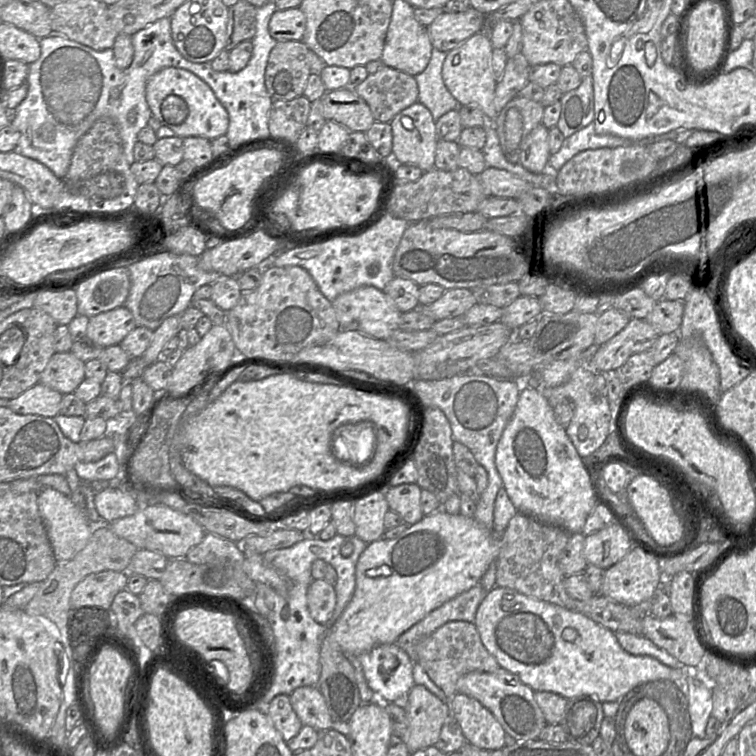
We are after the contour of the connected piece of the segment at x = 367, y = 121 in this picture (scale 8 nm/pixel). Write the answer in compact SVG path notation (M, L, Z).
M353 88L327 91L321 98L323 116L343 124L349 131L366 132L375 122L370 107Z

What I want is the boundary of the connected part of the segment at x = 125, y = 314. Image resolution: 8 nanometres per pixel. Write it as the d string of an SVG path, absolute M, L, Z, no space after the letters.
M120 306L90 317L86 337L102 347L119 345L135 327L137 325L130 310Z

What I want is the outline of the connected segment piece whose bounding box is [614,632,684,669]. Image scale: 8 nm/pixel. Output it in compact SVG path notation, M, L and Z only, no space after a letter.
M614 632L621 647L632 655L651 656L662 664L678 669L684 667L676 658L667 651L657 647L652 641L643 635L635 635L628 632Z

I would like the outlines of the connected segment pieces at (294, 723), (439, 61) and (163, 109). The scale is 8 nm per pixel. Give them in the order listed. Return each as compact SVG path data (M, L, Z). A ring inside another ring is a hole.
M288 695L274 697L265 712L285 742L295 737L303 726L291 706Z
M433 47L427 67L414 76L418 86L418 102L429 109L435 123L442 115L459 107L458 101L449 92L442 78L446 54L447 52Z
M167 67L152 75L146 83L145 97L152 116L178 137L194 136L213 140L227 133L227 110L206 82L185 69Z

